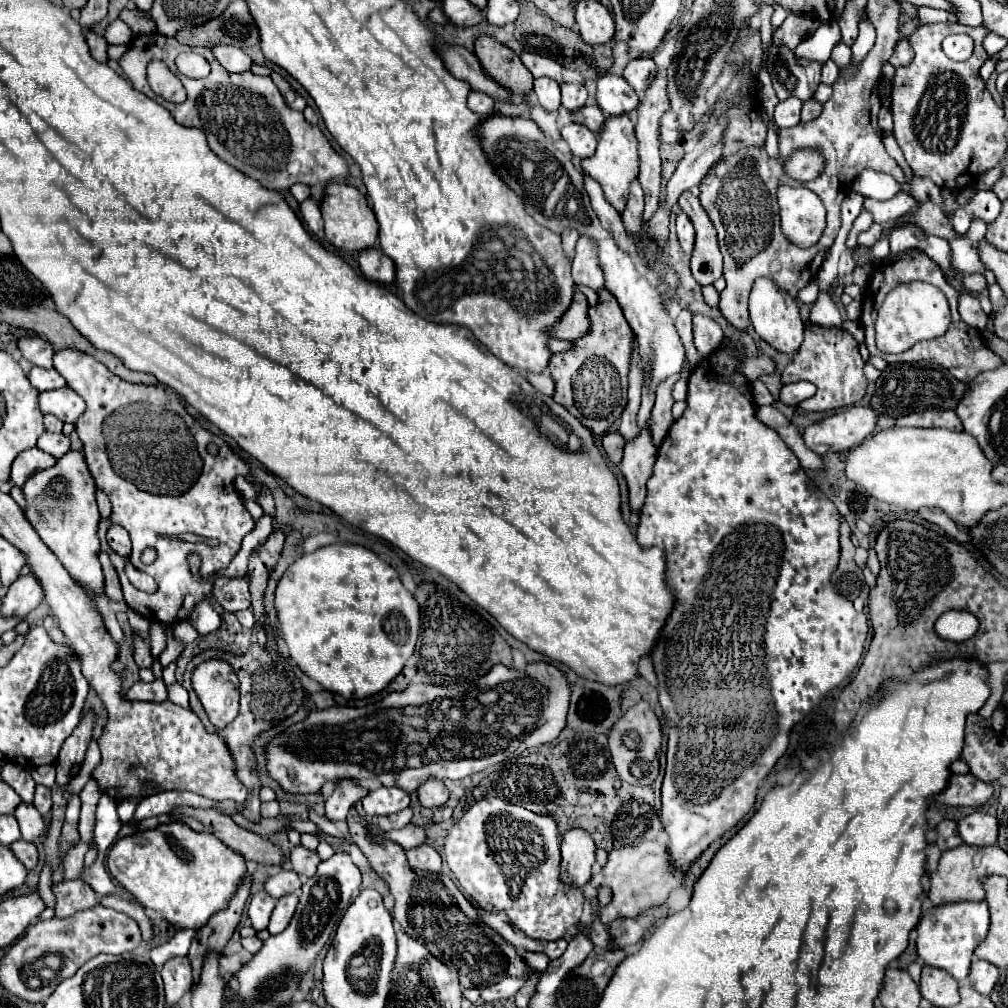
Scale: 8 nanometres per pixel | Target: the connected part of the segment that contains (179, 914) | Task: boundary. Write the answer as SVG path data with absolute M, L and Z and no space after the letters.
M170 822L170 824L160 824L154 830L136 832L128 838L118 840L108 852L108 872L126 890L130 890L130 894L134 894L134 898L142 902L144 908L160 910L168 922L178 924L180 928L198 930L210 920L212 914L228 906L232 894L236 894L238 886L248 874L248 868L246 868L246 858L240 852L232 850L212 834L196 832L182 822Z

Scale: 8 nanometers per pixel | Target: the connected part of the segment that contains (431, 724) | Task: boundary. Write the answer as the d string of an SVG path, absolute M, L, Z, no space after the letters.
M410 684L402 692L388 694L382 702L374 702L362 708L344 708L332 706L326 710L314 710L308 718L300 724L290 726L284 734L274 738L268 746L268 772L270 776L292 794L308 794L318 792L324 782L332 780L338 782L340 778L352 778L360 782L374 782L382 786L396 786L404 792L412 794L424 780L436 776L440 780L460 780L474 772L480 772L492 764L498 764L506 758L498 750L444 750L442 746L442 710L440 702L450 698L450 691L458 691L448 686L434 686L434 684Z

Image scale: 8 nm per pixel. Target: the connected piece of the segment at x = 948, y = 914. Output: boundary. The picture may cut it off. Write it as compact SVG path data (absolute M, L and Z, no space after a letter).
M986 900L982 902L952 902L930 908L918 924L918 958L934 968L950 972L958 982L964 982L970 972L972 954L978 942L982 942L990 928L990 914Z

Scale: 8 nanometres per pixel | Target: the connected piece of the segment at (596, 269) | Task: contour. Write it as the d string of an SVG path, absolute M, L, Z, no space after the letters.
M580 236L576 244L576 256L572 260L572 278L580 286L592 290L606 290L602 268L598 266L598 242L594 238Z

